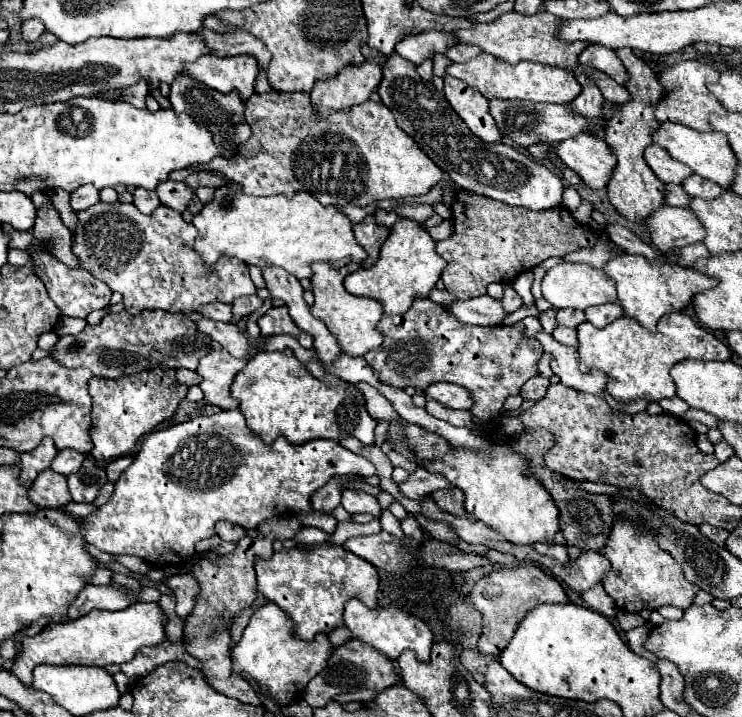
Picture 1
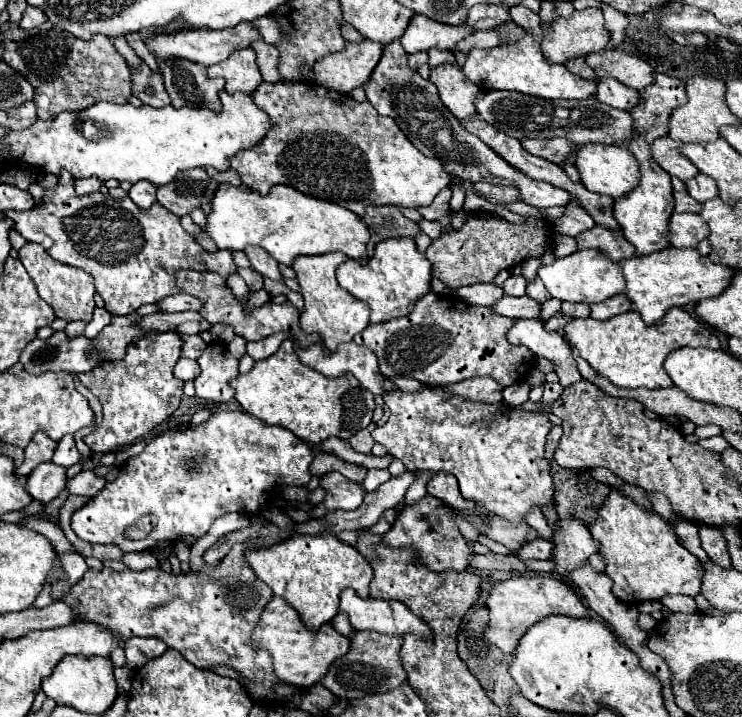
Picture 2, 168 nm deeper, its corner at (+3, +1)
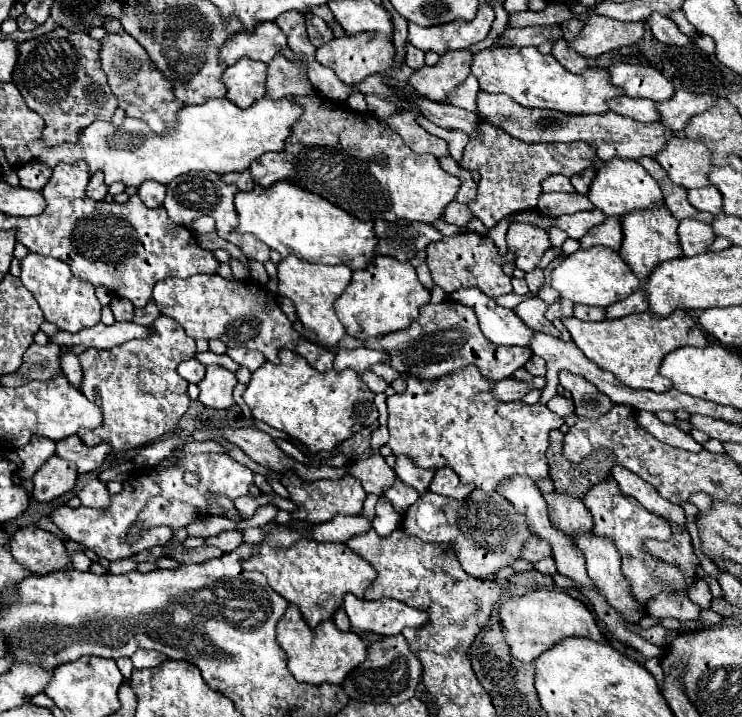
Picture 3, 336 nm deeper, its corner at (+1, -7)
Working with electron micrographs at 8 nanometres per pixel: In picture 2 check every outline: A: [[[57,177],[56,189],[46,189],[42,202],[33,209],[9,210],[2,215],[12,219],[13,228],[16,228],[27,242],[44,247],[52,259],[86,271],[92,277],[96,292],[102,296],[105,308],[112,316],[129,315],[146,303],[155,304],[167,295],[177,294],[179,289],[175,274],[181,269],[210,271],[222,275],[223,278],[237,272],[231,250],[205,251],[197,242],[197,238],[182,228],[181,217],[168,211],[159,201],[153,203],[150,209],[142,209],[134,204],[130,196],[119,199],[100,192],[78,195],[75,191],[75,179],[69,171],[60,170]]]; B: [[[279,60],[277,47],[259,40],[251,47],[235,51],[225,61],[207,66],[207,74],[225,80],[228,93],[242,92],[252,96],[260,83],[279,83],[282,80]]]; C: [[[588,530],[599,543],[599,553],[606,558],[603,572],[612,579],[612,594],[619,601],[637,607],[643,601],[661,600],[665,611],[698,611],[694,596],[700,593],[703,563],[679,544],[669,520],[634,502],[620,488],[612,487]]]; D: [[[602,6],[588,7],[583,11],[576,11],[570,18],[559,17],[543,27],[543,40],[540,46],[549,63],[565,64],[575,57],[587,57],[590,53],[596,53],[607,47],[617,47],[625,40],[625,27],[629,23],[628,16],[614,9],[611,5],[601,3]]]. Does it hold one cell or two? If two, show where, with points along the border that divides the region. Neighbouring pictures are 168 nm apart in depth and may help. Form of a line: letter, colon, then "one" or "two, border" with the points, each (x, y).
A: one
B: two, border (250, 48), (255, 52), (257, 67), (263, 81)
C: two, border (693, 598), (689, 595), (666, 594), (661, 600)
D: two, border (600, 8), (605, 28), (610, 35), (610, 46)

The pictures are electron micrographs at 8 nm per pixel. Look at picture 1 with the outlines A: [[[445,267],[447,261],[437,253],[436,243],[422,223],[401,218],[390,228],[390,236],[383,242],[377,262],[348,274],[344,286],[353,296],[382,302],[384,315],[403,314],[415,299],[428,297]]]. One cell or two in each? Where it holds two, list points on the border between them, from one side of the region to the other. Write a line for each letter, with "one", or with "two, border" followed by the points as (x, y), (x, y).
A: one

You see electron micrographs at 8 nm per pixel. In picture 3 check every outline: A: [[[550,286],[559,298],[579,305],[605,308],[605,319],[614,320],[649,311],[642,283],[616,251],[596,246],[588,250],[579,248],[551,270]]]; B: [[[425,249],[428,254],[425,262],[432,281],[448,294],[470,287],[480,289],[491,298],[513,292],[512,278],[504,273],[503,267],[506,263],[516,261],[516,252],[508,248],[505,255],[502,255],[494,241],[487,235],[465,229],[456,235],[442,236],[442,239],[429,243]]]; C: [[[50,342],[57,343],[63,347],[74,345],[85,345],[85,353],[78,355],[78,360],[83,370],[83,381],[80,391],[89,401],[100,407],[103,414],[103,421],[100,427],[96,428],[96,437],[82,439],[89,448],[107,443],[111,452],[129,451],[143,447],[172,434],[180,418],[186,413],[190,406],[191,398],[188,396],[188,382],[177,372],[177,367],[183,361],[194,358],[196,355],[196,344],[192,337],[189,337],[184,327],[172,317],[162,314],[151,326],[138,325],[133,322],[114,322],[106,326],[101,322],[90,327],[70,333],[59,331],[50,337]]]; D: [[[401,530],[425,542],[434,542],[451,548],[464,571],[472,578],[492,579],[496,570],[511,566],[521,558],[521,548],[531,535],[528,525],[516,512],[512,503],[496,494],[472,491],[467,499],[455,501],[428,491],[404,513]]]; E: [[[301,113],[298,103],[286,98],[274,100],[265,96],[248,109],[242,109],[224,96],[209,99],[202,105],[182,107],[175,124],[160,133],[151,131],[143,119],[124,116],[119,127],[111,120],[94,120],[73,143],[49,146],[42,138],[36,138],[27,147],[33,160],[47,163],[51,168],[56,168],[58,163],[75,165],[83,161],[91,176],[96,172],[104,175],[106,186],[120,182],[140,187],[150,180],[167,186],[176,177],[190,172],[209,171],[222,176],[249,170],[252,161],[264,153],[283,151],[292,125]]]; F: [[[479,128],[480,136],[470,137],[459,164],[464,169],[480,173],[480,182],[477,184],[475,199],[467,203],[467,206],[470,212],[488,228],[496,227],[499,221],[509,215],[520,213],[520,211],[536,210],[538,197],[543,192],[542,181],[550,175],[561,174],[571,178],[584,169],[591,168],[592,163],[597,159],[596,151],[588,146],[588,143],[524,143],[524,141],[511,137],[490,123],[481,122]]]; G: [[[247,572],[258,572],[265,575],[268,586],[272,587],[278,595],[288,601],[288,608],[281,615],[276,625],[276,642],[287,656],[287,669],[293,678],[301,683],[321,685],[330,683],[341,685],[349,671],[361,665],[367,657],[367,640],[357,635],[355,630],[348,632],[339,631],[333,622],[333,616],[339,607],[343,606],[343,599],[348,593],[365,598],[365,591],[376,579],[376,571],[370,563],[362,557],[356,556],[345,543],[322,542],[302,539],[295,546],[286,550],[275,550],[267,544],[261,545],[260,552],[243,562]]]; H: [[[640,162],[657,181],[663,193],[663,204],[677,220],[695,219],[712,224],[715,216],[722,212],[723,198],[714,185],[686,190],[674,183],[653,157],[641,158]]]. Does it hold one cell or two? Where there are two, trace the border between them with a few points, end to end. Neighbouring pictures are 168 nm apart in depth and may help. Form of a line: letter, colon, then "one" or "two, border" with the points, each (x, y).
A: two, border (640, 290), (632, 292), (605, 308)
B: one
C: two, border (150, 326), (154, 329), (154, 333), (149, 337), (130, 339), (111, 348), (87, 348)
D: one
E: one
F: one
G: two, border (289, 604), (291, 603), (295, 606), (311, 628), (323, 620), (332, 619)
H: two, border (687, 190), (687, 200), (695, 208), (710, 212), (714, 216)

